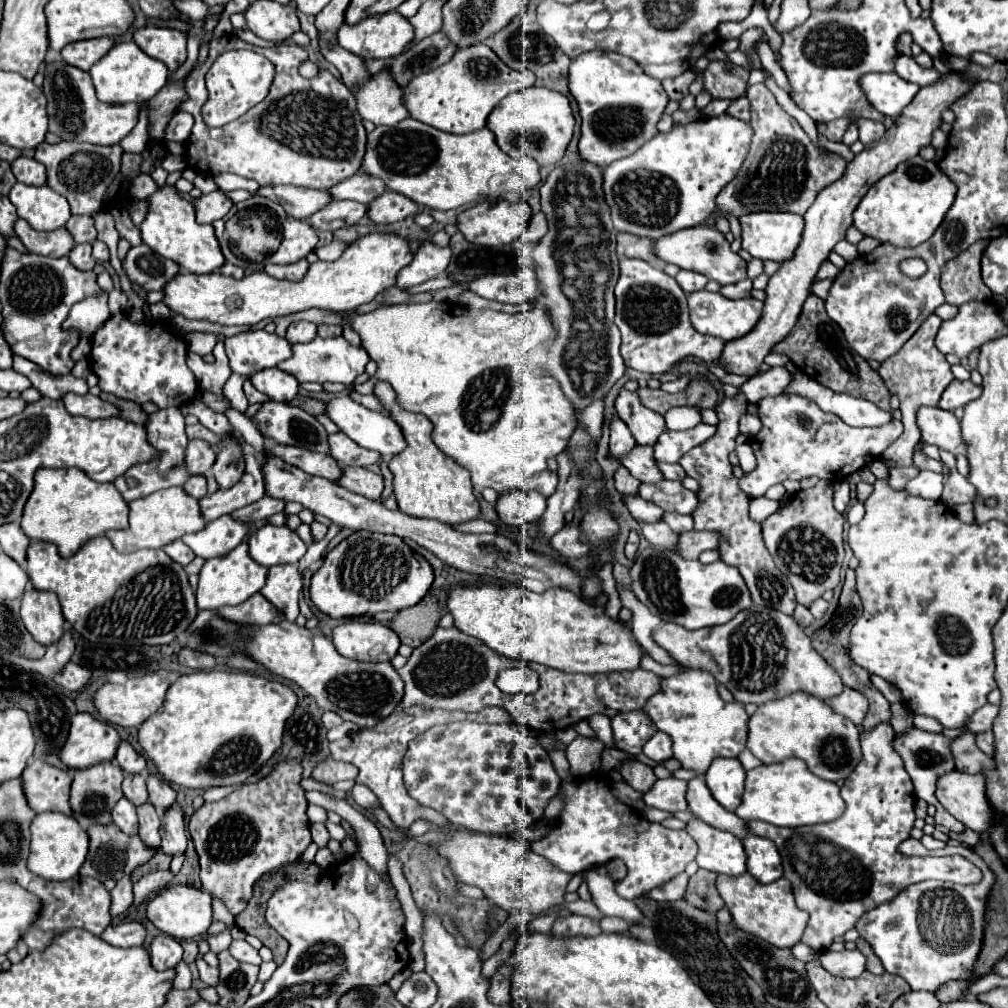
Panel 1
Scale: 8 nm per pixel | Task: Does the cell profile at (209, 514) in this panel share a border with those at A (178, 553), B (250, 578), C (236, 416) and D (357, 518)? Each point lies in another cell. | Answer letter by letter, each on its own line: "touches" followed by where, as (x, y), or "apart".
A: apart
B: apart
C: touches (250, 444)
D: touches (262, 476)

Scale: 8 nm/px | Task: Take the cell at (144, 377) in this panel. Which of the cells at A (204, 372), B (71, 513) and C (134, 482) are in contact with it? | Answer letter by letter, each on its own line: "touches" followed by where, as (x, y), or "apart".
A: touches (192, 371)
B: apart
C: touches (169, 406)

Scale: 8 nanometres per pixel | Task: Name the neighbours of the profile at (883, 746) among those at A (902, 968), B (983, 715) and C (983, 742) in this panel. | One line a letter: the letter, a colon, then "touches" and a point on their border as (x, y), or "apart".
A: touches (931, 879)
B: apart
C: apart

